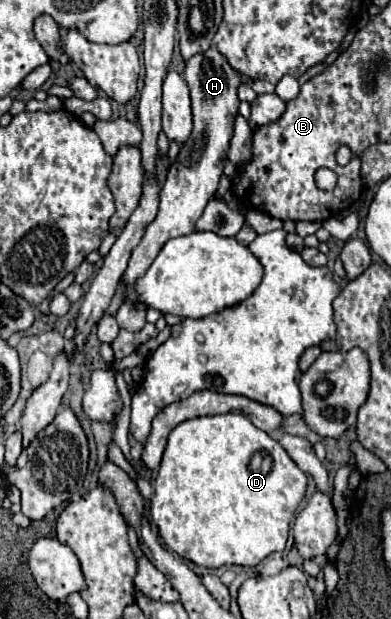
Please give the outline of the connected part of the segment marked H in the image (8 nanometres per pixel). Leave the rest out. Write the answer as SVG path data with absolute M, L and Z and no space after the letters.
M210 47L204 53L198 53L198 55L190 57L186 61L184 79L188 83L190 97L192 97L194 129L192 129L190 139L182 145L178 161L170 167L172 173L168 173L168 179L162 185L158 215L148 225L146 235L142 237L138 247L132 251L128 269L124 273L126 299L116 313L116 321L122 329L128 329L128 331L140 331L146 323L146 319L144 319L146 307L132 303L134 281L140 279L148 271L150 263L156 259L158 251L164 247L164 243L168 239L188 235L188 233L194 231L194 225L200 219L206 203L218 191L220 177L224 175L224 163L226 163L224 155L230 147L230 139L232 139L232 133L234 133L234 119L238 117L238 105L240 105L238 89L242 85L242 75L234 67L230 67L230 63L214 47Z

